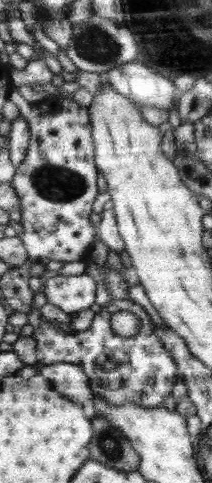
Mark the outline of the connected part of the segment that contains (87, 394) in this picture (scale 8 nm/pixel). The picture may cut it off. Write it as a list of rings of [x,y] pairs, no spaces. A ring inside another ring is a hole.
[[[57,362],[46,365],[41,368],[39,375],[46,380],[51,380],[53,385],[57,386],[57,392],[65,392],[65,396],[81,404],[87,404],[95,396],[88,386],[88,377],[75,364]]]

